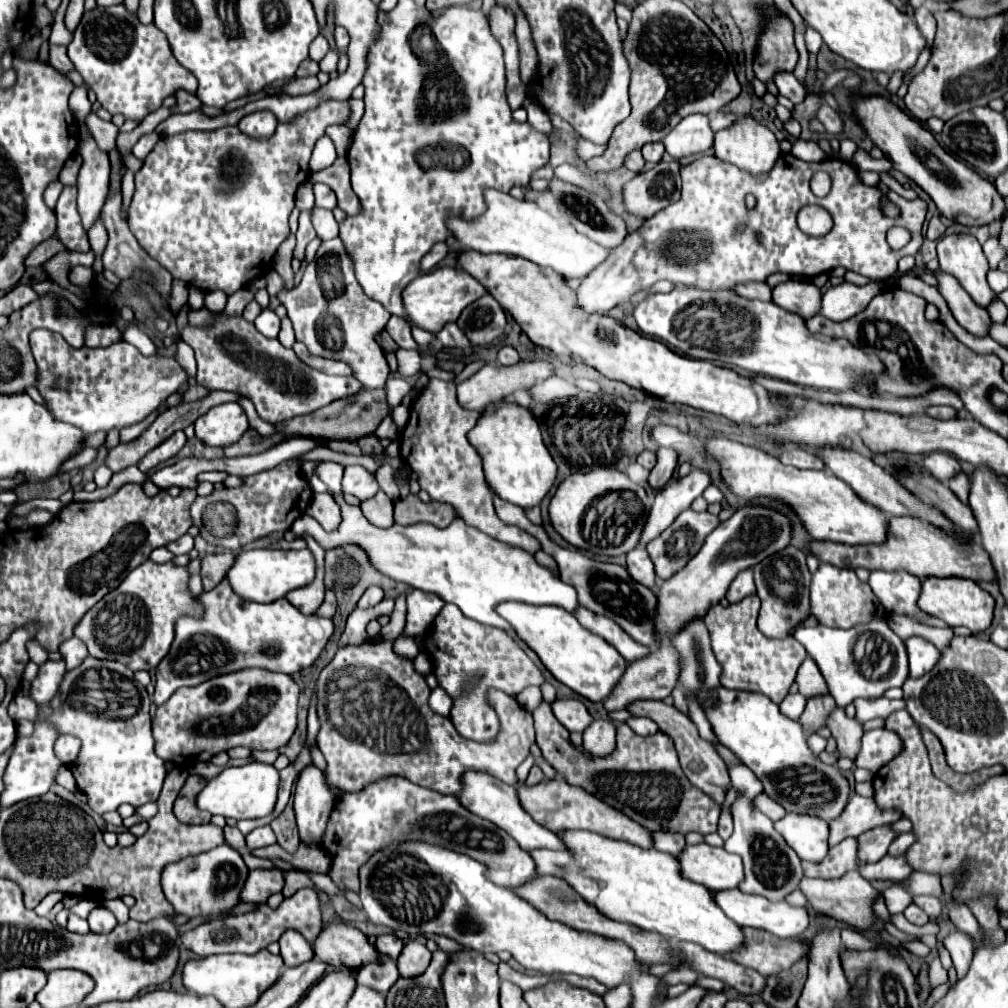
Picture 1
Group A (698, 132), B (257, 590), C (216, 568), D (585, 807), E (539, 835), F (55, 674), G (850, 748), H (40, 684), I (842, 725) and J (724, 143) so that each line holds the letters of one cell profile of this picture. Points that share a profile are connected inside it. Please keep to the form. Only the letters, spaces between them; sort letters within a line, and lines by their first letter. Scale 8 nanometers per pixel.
A
B
C
D
E
F H
G I
J

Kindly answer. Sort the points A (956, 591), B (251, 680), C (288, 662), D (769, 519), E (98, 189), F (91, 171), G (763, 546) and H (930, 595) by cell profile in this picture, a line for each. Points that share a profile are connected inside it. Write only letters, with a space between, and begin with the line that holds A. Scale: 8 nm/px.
A H
B
C
D G
E F

